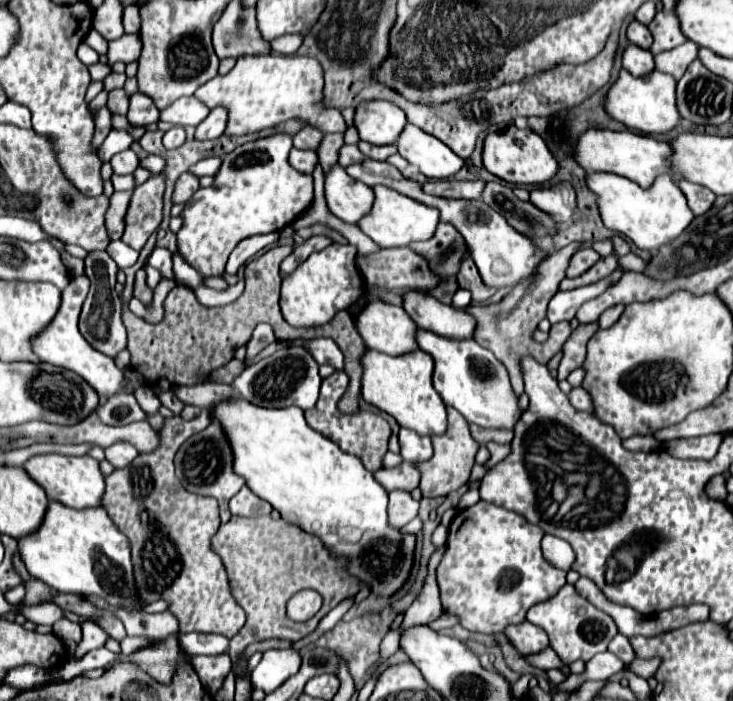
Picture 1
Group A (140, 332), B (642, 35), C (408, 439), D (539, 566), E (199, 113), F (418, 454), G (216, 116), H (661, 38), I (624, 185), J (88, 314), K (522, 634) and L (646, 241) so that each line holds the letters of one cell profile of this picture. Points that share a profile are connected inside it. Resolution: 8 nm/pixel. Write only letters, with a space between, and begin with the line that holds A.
A
B
C F
D
E
G
H
I L
J
K

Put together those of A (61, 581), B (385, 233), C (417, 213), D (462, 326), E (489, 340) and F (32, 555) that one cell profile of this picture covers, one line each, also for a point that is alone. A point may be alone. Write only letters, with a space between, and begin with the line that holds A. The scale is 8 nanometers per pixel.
A F
B C
D
E

